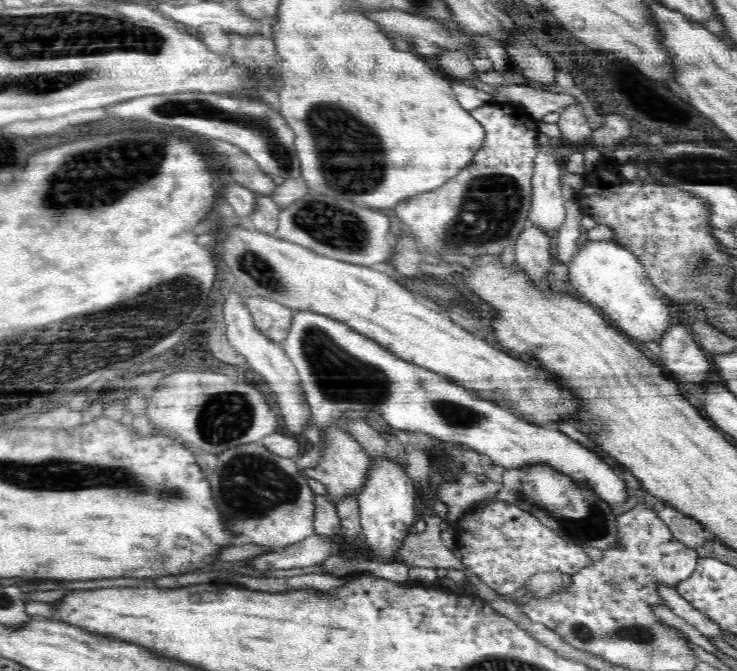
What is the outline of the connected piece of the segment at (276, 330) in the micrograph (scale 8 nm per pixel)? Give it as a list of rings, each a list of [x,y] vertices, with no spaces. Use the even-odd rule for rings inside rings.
[[[251,293],[244,297],[243,303],[252,315],[255,328],[266,338],[278,345],[286,340],[294,312],[291,308]]]

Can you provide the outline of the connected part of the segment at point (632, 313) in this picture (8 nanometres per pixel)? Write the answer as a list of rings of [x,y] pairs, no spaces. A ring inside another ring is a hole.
[[[613,240],[586,241],[573,256],[569,267],[569,282],[586,302],[598,306],[614,324],[618,331],[638,342],[656,342],[666,335],[672,322],[668,302],[657,295],[654,285],[647,278],[636,256]]]

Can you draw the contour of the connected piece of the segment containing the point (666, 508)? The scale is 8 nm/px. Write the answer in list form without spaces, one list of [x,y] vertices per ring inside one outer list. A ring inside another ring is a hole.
[[[661,502],[655,509],[659,518],[672,530],[674,538],[688,548],[698,550],[705,542],[709,541],[709,536],[702,530],[701,524],[678,513],[678,510],[669,504]]]

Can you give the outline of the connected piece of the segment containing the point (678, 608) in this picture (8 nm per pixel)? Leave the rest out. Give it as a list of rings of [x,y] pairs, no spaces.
[[[662,585],[659,588],[662,599],[668,601],[668,605],[674,609],[674,613],[678,613],[690,626],[694,626],[698,632],[701,632],[707,638],[718,638],[721,634],[720,626],[712,619],[695,610],[689,603],[686,603],[677,592],[676,588],[666,585]]]

